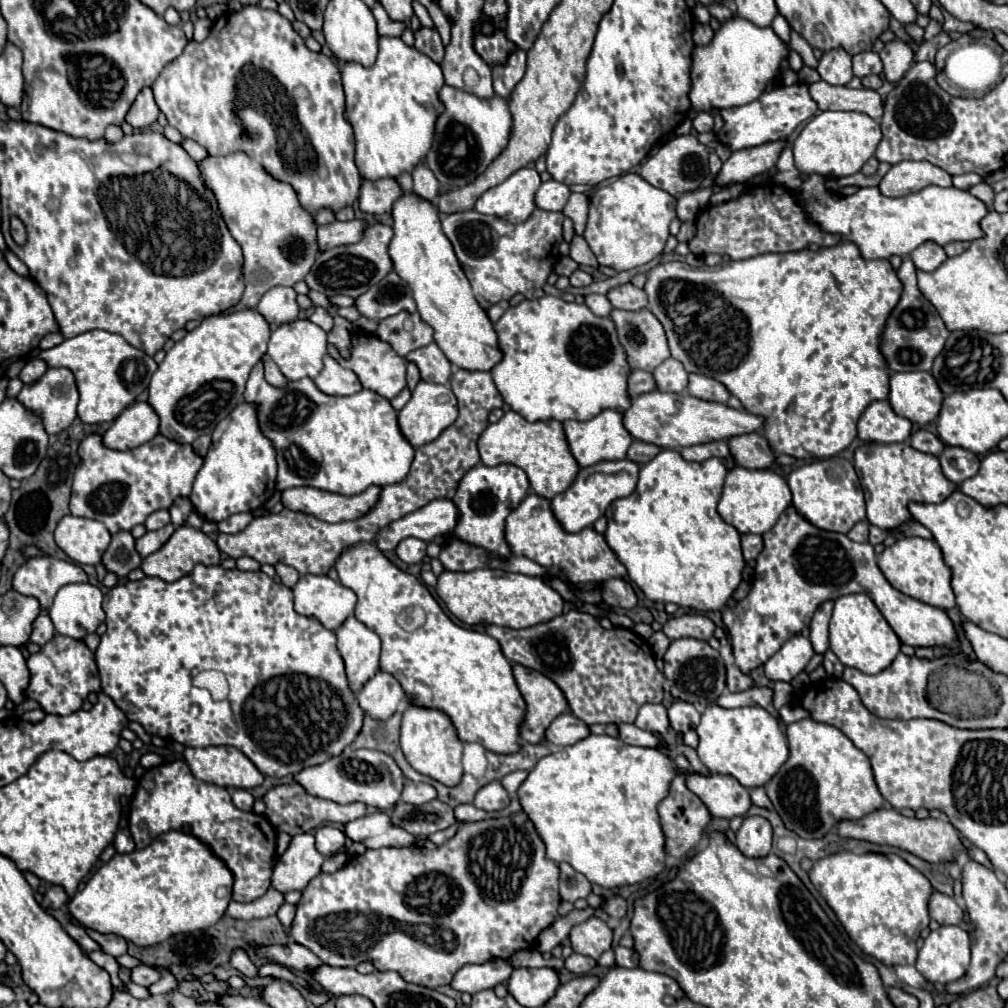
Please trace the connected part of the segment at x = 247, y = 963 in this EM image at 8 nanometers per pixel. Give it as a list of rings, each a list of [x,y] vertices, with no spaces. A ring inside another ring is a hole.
[[[243,949],[233,951],[233,957],[231,957],[231,967],[235,967],[241,975],[245,975],[245,977],[249,977],[249,979],[257,977],[257,971],[259,971],[259,969],[251,963],[251,959],[247,957],[247,951],[243,951]]]

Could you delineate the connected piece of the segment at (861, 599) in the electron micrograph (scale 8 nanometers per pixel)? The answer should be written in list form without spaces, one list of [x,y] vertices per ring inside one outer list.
[[[863,593],[843,595],[835,601],[833,617],[829,623],[829,643],[831,643],[831,651],[839,657],[839,661],[843,661],[843,665],[855,667],[869,675],[887,669],[891,661],[897,657],[901,647],[901,641],[895,635],[895,631],[879,613],[875,603]]]

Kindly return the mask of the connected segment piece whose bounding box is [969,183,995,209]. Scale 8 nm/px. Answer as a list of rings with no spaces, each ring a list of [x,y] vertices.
[[[979,183],[979,185],[971,187],[971,189],[969,189],[969,193],[971,193],[971,195],[975,195],[977,199],[981,199],[989,209],[993,209],[995,191],[993,191],[993,187],[991,187],[991,185],[987,185],[987,183]]]

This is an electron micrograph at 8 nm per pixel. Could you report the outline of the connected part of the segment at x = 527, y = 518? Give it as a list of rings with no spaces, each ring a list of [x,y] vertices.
[[[539,495],[525,497],[509,513],[505,541],[511,547],[511,555],[523,555],[547,569],[559,569],[569,583],[603,583],[613,577],[627,577],[627,569],[615,557],[603,535],[595,533],[591,527],[579,533],[565,533],[551,513],[549,501]]]

